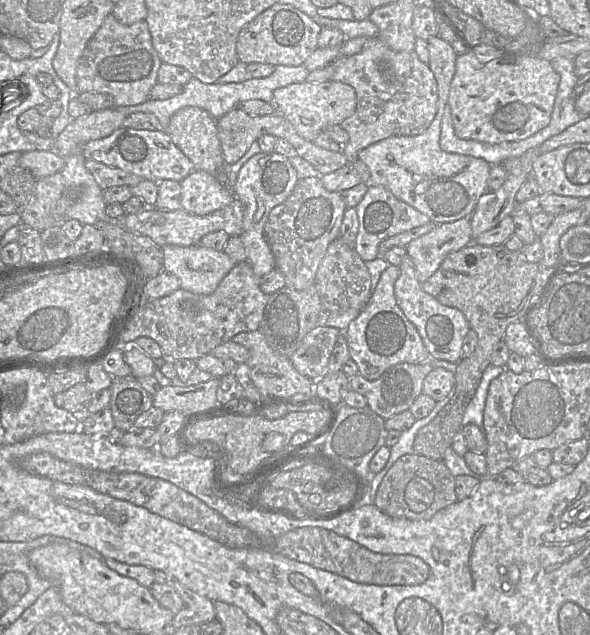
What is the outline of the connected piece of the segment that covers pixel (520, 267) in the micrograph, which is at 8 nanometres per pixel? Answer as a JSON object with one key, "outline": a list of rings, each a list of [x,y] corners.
{"outline":[[[475,240],[449,253],[435,273],[422,283],[422,289],[441,304],[460,310],[470,328],[477,334],[474,352],[457,363],[455,394],[449,403],[415,436],[414,454],[441,460],[452,447],[455,434],[461,431],[465,410],[474,397],[485,369],[491,364],[496,344],[502,340],[509,324],[519,322],[532,297],[542,285],[545,272],[536,263],[528,262],[520,251],[509,251],[504,244],[483,246]]]}

